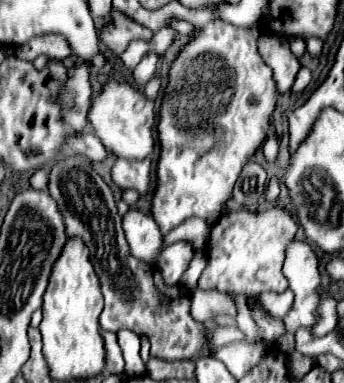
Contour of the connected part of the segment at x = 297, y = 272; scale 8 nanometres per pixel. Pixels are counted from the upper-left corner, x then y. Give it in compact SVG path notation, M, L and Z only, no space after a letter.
M290 241L286 247L286 261L284 261L284 275L290 283L290 289L296 295L296 307L292 307L292 311L284 317L284 325L288 333L294 333L298 327L312 327L316 323L316 307L318 307L318 293L321 286L321 275L319 272L319 261L316 253L312 251L312 247L306 241Z

